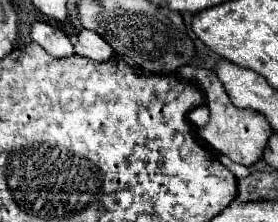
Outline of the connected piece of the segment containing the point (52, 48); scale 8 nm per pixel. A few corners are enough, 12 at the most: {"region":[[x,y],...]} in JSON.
{"region":[[35,23],[31,39],[53,57],[75,53],[65,33]]}

